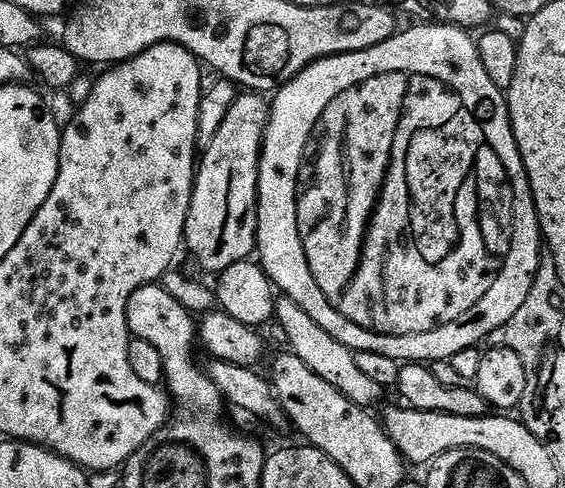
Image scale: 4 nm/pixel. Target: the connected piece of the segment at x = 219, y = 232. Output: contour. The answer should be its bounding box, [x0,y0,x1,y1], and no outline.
[184,92,271,276]

